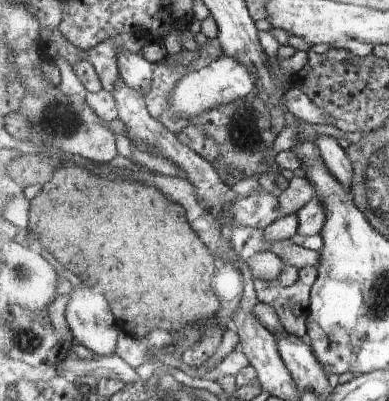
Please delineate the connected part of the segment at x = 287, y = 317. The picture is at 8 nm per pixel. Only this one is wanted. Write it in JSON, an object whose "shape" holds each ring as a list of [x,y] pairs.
{"shape":[[[307,266],[300,269],[300,278],[295,285],[283,287],[280,280],[256,280],[258,301],[275,308],[279,319],[290,335],[305,337],[308,335],[308,317],[310,299],[318,267]]]}

